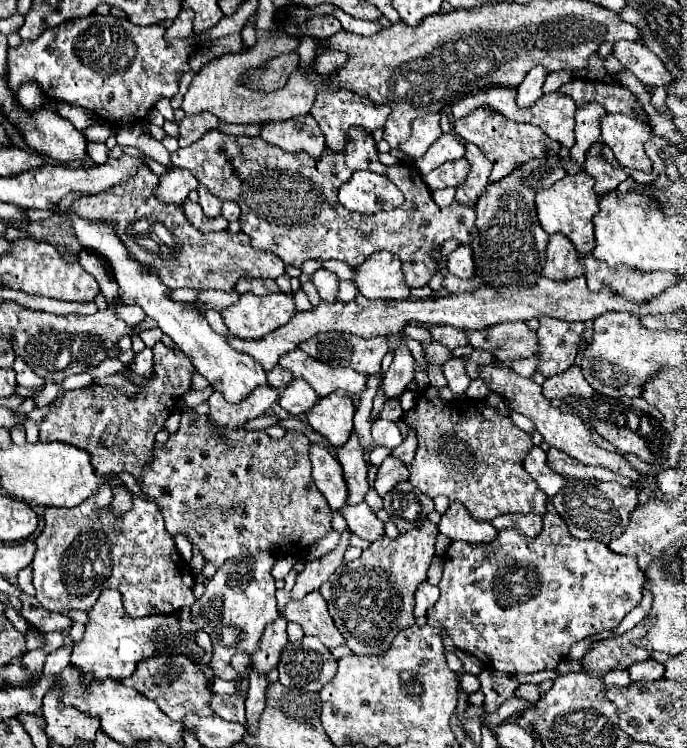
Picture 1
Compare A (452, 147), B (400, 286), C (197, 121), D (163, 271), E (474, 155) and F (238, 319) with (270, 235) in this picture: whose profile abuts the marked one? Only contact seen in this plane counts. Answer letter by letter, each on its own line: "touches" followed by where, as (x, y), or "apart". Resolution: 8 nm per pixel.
A: touches (417, 170)
B: touches (397, 257)
C: touches (198, 139)
D: touches (260, 249)
E: touches (464, 205)
F: apart

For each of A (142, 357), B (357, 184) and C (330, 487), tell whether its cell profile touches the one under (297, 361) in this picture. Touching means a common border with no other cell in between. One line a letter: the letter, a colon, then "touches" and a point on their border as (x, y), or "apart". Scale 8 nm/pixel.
A: apart
B: apart
C: apart

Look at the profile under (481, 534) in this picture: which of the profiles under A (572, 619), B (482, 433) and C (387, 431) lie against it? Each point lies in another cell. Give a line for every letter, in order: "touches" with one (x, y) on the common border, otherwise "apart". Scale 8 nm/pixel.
A: touches (476, 543)
B: touches (469, 512)
C: apart

